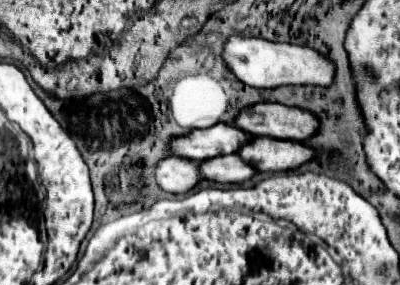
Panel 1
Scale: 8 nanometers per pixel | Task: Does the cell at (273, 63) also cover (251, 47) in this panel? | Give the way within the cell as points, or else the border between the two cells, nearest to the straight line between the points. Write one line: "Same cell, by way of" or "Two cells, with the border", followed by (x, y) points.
Same cell, by way of (262, 51)

